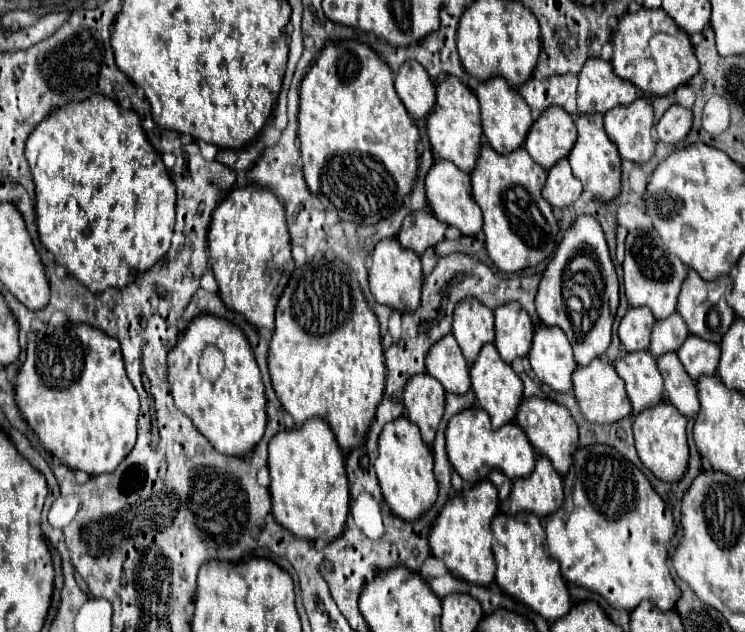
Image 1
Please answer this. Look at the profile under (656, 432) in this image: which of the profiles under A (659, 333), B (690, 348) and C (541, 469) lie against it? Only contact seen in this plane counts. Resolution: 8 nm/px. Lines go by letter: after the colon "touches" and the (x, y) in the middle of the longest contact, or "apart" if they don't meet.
A: apart
B: apart
C: apart

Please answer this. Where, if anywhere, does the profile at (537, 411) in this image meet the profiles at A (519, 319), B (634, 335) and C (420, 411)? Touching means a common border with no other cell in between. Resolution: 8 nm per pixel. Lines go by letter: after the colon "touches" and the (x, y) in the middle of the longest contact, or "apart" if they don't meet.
A: apart
B: apart
C: apart

